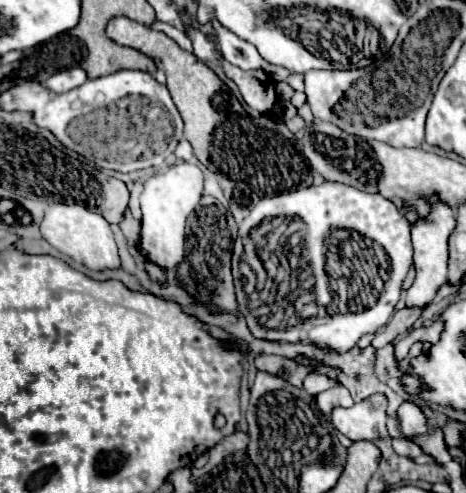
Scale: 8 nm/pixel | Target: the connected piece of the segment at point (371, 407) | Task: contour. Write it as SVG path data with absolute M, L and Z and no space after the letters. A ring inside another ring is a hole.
M371 394L369 398L353 404L351 408L335 408L331 412L331 420L333 420L333 426L345 434L347 438L351 440L375 440L375 438L381 438L381 436L389 436L387 428L385 428L385 422L387 422L387 398L383 394Z

